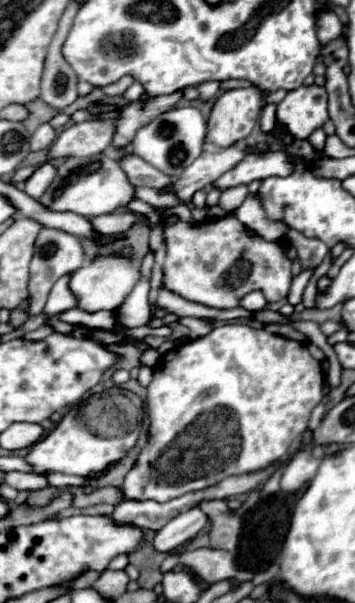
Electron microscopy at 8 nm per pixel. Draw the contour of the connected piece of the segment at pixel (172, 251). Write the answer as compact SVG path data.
M185 202L167 212L179 212L181 220L163 230L163 288L209 308L235 308L239 306L241 298L253 290L261 290L267 302L279 302L289 294L293 280L291 260L285 258L281 242L251 238L245 232L245 226L233 216L198 223L192 218L191 209Z

